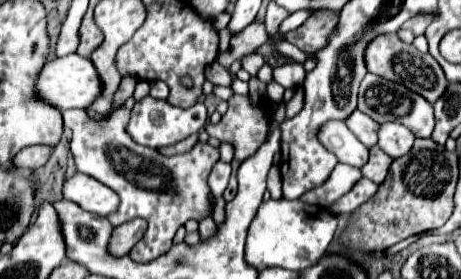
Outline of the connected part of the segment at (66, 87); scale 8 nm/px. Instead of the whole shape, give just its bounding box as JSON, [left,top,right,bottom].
[36,54,100,112]

